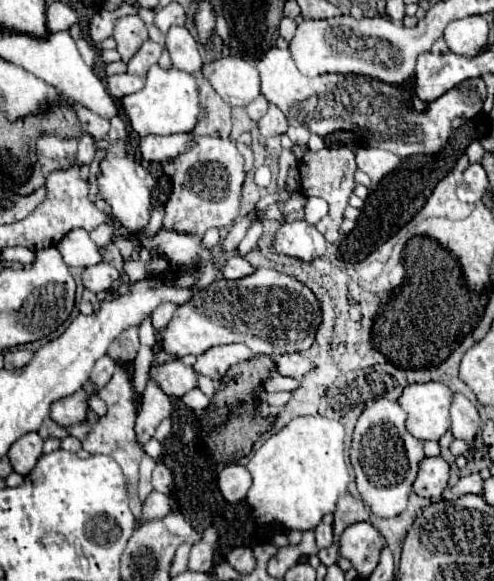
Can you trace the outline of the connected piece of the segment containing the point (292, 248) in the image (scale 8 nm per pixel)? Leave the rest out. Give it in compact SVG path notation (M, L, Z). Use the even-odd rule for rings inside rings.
M296 219L296 221L284 221L278 227L274 235L272 251L278 255L312 263L314 259L326 253L326 245L328 243L324 235L312 223L304 219Z

